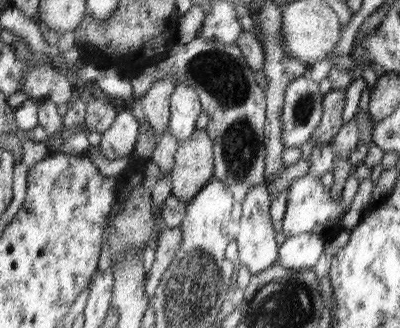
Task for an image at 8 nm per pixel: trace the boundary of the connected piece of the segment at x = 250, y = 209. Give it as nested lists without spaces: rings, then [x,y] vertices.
[[[264,183],[254,185],[241,202],[242,214],[233,234],[239,245],[240,264],[247,267],[252,275],[265,272],[266,269],[277,263],[280,256],[270,216],[270,203],[273,198],[269,193],[268,185]]]

